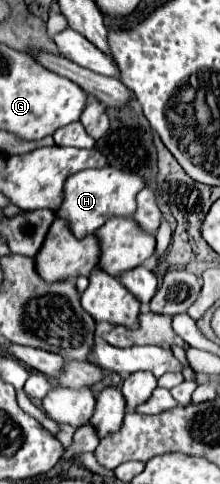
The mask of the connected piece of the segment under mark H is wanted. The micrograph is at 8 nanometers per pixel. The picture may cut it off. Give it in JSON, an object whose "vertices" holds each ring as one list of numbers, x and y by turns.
{"vertices":[[102,167,102,169,90,169,80,171,78,175,72,175,66,181,66,199,62,201,62,207,56,211,58,217,66,217,70,223,70,229,78,239,94,233,100,229,110,217,116,215,132,215,136,207,136,195,144,187,144,179,140,175,134,175,130,171,122,171,116,167]]}

